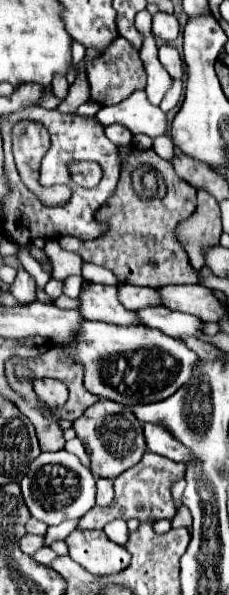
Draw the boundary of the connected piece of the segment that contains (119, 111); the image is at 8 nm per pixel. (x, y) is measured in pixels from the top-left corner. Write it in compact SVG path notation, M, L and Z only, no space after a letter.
M137 91L117 105L103 107L95 115L95 119L103 127L111 123L121 123L133 135L147 135L147 137L159 137L165 133L167 127L165 113L147 101L145 91Z

